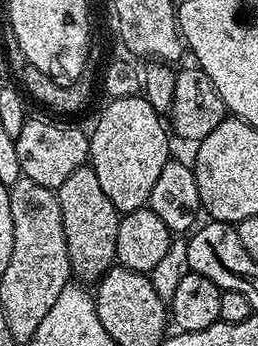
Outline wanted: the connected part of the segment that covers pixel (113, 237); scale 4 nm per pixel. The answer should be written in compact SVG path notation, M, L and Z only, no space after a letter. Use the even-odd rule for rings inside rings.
M89 163L71 171L69 178L55 192L63 211L63 235L67 239L72 276L81 283L96 283L108 269L114 268L117 259L117 209L111 199L107 199Z

